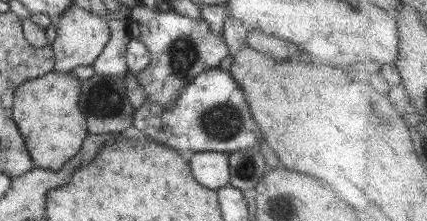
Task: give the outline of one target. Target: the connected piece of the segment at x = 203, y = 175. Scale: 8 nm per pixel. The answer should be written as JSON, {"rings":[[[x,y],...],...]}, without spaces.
{"rings":[[[207,151],[196,153],[188,162],[194,180],[204,188],[217,191],[230,182],[227,154]]]}

